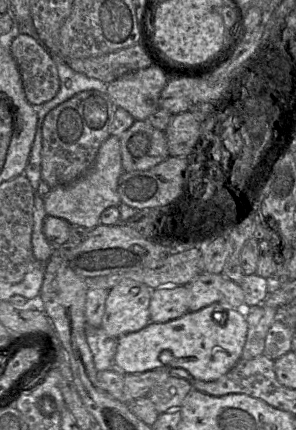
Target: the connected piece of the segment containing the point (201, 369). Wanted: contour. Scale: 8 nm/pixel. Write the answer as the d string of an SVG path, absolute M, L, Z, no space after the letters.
M215 302L165 323L150 322L139 331L119 337L114 367L125 374L182 368L195 380L214 381L226 374L241 359L247 330L243 309Z

